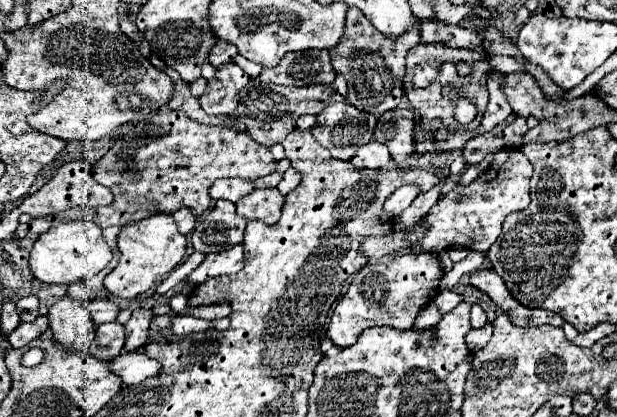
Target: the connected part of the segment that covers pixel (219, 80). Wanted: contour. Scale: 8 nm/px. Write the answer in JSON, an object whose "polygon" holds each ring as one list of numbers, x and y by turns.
{"polygon":[[237,64,219,66,199,98,201,108,213,116,233,114,239,104,239,88,245,88,249,80,251,78]]}

